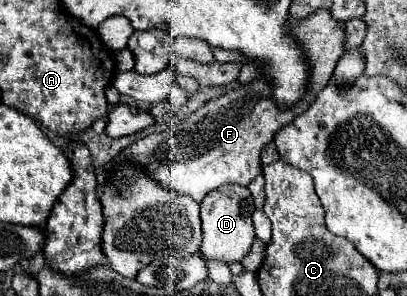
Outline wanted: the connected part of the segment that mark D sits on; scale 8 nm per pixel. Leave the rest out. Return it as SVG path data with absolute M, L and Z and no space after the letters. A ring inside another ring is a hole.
M223 185L221 189L213 189L205 195L201 201L201 223L203 223L203 243L201 253L209 259L219 259L223 263L241 263L241 259L247 255L255 231L251 215L255 211L253 197L247 187L241 185Z

